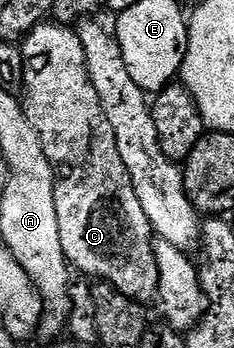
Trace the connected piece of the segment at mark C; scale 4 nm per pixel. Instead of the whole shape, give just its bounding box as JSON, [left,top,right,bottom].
[21,23,160,303]

